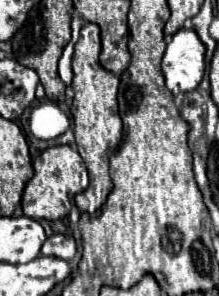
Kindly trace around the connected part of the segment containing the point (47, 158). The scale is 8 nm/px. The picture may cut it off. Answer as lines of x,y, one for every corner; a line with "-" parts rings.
70,145
50,147
38,159
34,159
34,177
26,183
22,193
24,215
46,221
62,221
72,211
74,195
85,190
88,185
88,171
78,151
74,151

